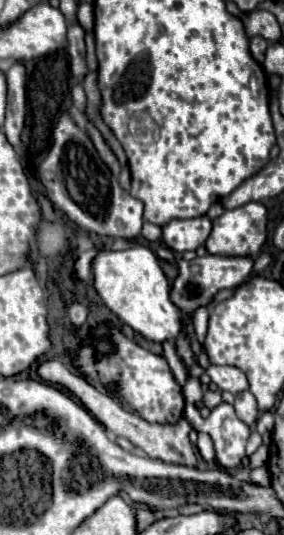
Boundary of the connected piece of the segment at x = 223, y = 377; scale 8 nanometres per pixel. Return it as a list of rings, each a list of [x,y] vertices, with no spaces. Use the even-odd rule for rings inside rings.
[[[208,366],[206,374],[220,390],[226,390],[232,394],[240,394],[242,390],[248,390],[246,374],[234,366]]]

